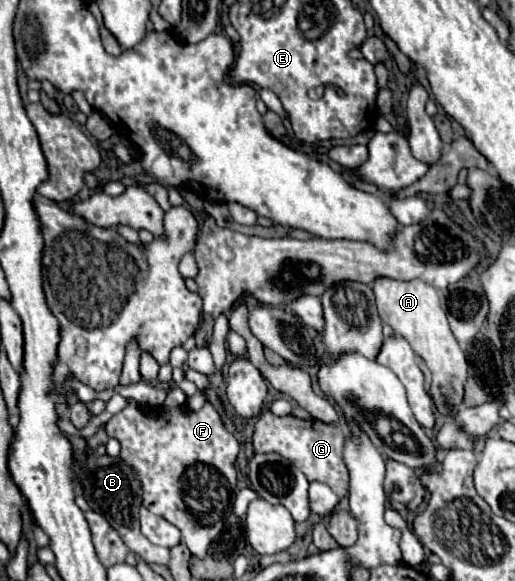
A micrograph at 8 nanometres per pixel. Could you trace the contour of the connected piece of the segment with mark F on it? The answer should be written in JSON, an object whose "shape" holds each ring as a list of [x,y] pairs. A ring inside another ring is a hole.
{"shape":[[[126,399],[128,405],[116,413],[106,425],[108,437],[120,441],[122,451],[120,459],[136,471],[136,477],[142,485],[142,499],[148,511],[164,517],[172,525],[176,525],[182,533],[182,543],[190,549],[194,557],[204,557],[212,539],[222,531],[224,519],[232,513],[232,501],[236,497],[236,467],[234,461],[238,457],[240,445],[232,431],[226,429],[220,411],[206,401],[200,411],[190,411],[186,405],[182,407],[140,407],[138,401]]]}

